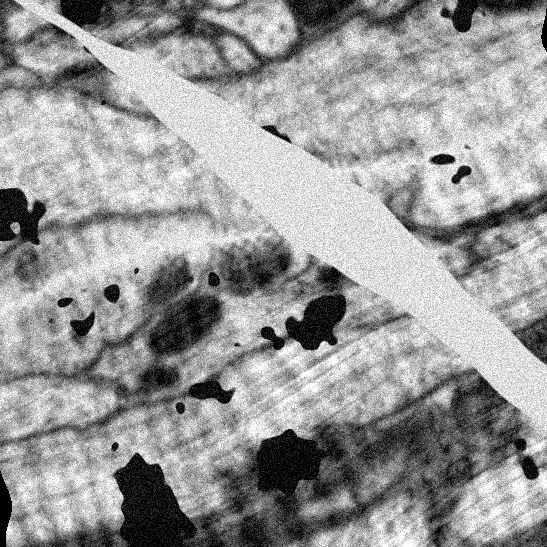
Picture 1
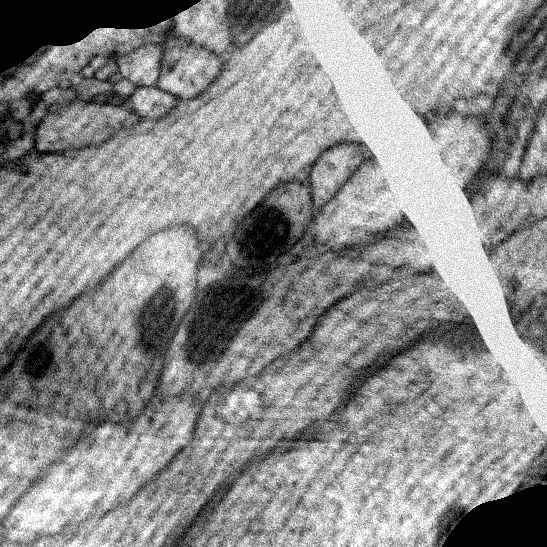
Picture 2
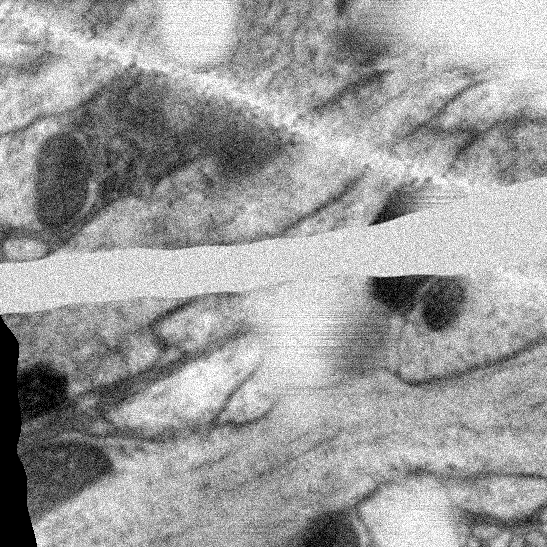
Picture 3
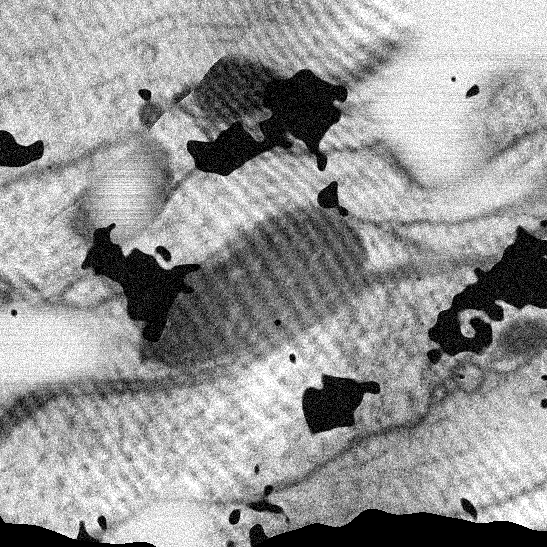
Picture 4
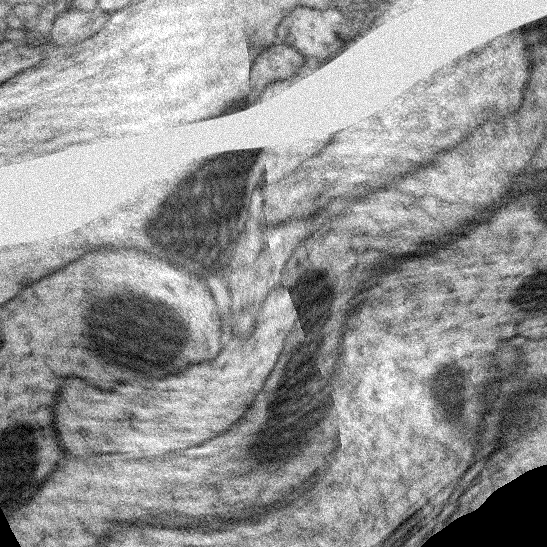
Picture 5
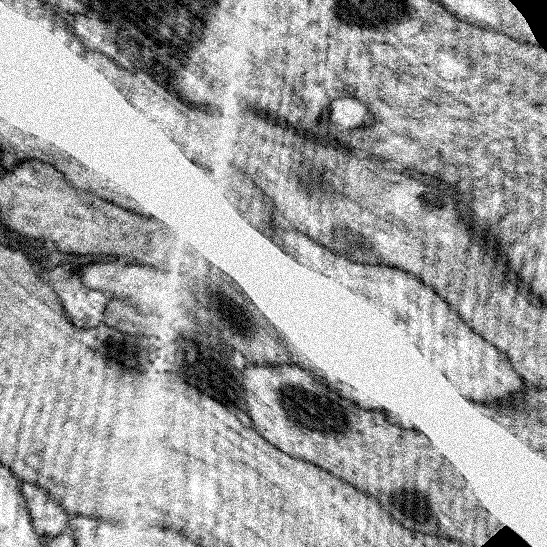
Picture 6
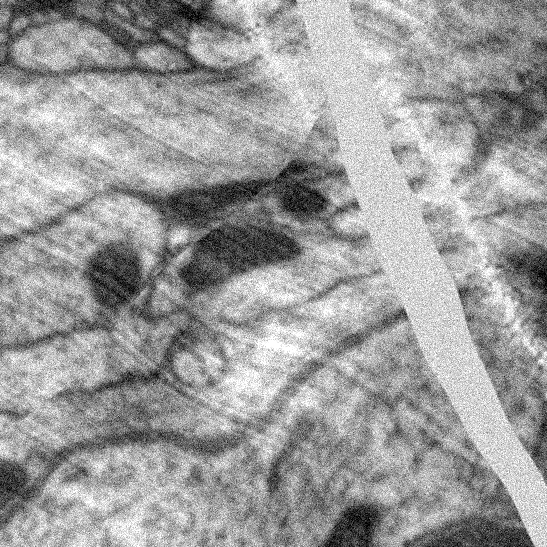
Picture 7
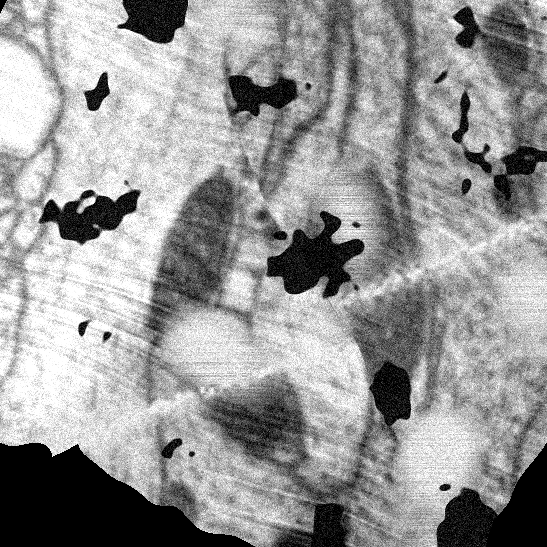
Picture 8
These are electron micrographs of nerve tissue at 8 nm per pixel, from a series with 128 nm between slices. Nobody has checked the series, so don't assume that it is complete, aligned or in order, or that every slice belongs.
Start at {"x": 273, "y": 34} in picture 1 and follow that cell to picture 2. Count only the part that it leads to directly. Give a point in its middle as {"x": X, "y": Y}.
{"x": 187, "y": 71}

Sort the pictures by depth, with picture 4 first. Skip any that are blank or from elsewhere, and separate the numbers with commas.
4, 8, 5, 6, 7, 2, 3, 1

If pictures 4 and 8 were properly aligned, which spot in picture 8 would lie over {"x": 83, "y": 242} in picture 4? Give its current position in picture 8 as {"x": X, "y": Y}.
{"x": 287, "y": 463}

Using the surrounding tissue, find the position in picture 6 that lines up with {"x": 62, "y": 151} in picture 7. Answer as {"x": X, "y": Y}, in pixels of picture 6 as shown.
{"x": 255, "y": 484}

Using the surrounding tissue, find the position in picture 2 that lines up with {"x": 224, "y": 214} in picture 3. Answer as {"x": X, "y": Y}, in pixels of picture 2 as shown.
{"x": 396, "y": 322}

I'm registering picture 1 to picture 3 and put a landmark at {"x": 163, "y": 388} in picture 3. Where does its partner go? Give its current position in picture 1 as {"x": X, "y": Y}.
{"x": 498, "y": 197}

